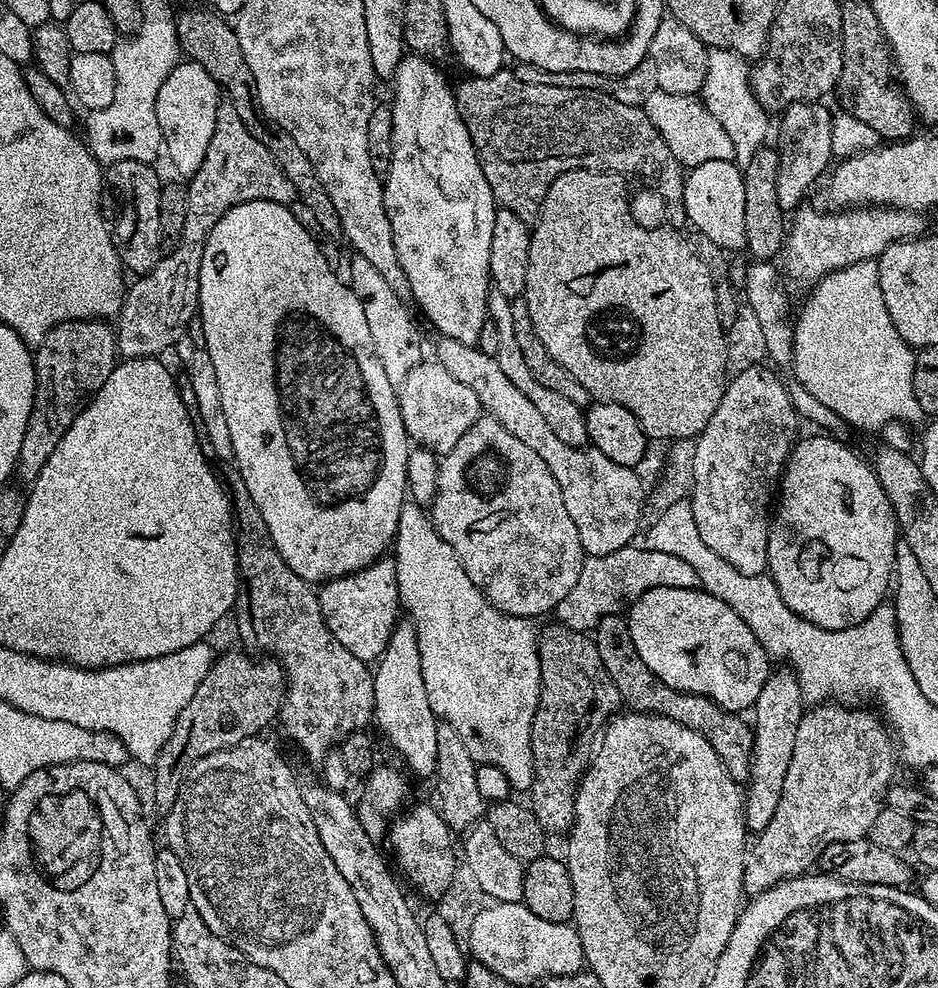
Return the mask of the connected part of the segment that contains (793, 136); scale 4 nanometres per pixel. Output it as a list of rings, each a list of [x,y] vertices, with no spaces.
[[[815,100],[794,102],[784,109],[779,117],[779,120],[781,119],[780,133],[774,141],[780,154],[778,158],[778,206],[782,206],[786,214],[795,213],[805,203],[804,195],[811,190],[812,183],[820,175],[821,179],[833,163],[834,153],[831,150],[833,109],[827,108],[826,105],[827,103]]]

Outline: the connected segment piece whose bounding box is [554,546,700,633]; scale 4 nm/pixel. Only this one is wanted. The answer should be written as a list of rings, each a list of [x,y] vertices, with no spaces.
[[[647,546],[636,547],[614,550],[614,554],[588,556],[582,566],[582,574],[578,574],[578,582],[574,582],[570,594],[566,594],[554,609],[555,619],[570,630],[591,633],[599,620],[623,613],[646,590],[700,588],[694,566],[690,566],[690,562],[682,562],[678,554],[666,554]]]

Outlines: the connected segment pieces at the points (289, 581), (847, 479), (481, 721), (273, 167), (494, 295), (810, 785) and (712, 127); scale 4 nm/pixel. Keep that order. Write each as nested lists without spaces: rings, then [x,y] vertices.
[[[232,466],[221,468],[224,469],[219,469],[218,475],[230,497],[236,534],[236,632],[245,649],[267,654],[283,666],[286,687],[278,724],[284,727],[285,734],[300,747],[306,759],[319,762],[351,732],[365,731],[369,727],[367,724],[373,723],[374,672],[365,660],[354,658],[354,654],[330,634],[322,618],[317,589],[282,562],[282,554],[278,554],[274,538],[270,538],[270,530],[266,522],[262,522],[262,514],[258,506],[254,506],[254,498],[250,498],[250,490],[246,490],[246,482],[242,482],[240,473]]]
[[[814,434],[797,439],[792,446],[792,453],[784,463],[784,471],[778,481],[778,499],[774,504],[774,515],[768,526],[768,570],[767,575],[778,586],[778,594],[782,594],[782,602],[794,610],[806,622],[814,622],[814,626],[825,628],[827,632],[837,632],[843,628],[854,628],[872,613],[879,604],[885,603],[893,583],[893,564],[895,562],[895,542],[898,537],[895,510],[887,500],[879,480],[873,472],[873,465],[863,460],[856,452],[851,452],[840,438],[832,434]]]
[[[405,502],[402,506],[402,514],[398,518],[398,530],[394,541],[394,559],[400,606],[405,613],[408,611],[407,619],[416,631],[418,654],[422,656],[422,682],[426,682],[426,698],[430,698],[430,710],[434,710],[436,717],[443,723],[454,726],[454,730],[458,730],[458,738],[462,738],[462,742],[466,742],[466,750],[470,750],[473,758],[482,764],[498,766],[502,770],[502,774],[506,774],[506,778],[510,778],[513,789],[517,793],[527,793],[532,787],[530,734],[532,733],[532,723],[534,722],[534,714],[540,697],[540,663],[538,662],[538,650],[536,649],[537,629],[535,627],[532,629],[528,625],[531,623],[525,617],[511,616],[505,612],[500,612],[493,604],[488,602],[487,598],[478,590],[478,586],[474,586],[474,582],[470,582],[470,574],[466,574],[466,570],[462,570],[462,562],[458,562],[450,542],[442,539],[438,534],[438,530],[432,525],[429,513],[415,502]]]
[[[226,98],[221,99],[218,106],[218,118],[214,118],[214,135],[210,137],[210,147],[206,150],[206,158],[202,158],[202,166],[187,181],[188,197],[186,198],[186,226],[182,226],[182,238],[178,238],[178,246],[174,246],[167,254],[161,255],[154,270],[137,275],[136,280],[126,288],[124,304],[120,307],[116,333],[116,350],[121,357],[137,360],[143,356],[159,357],[160,352],[172,348],[184,336],[188,323],[195,321],[200,307],[200,271],[202,270],[202,254],[204,244],[208,240],[210,230],[229,210],[246,202],[278,202],[291,205],[296,200],[294,185],[290,178],[282,174],[278,162],[274,162],[270,150],[246,130],[246,122],[238,118],[238,110]]]
[[[495,290],[489,291],[488,320],[495,323],[498,339],[502,342],[499,344],[498,354],[495,356],[498,366],[502,366],[502,374],[506,374],[506,378],[510,378],[510,382],[514,382],[514,386],[518,386],[518,390],[522,390],[523,394],[530,398],[532,405],[541,412],[542,418],[546,418],[550,430],[554,430],[558,439],[566,442],[566,446],[585,447],[588,444],[585,409],[574,406],[574,402],[570,402],[570,398],[562,398],[562,394],[557,394],[554,390],[542,386],[542,382],[538,382],[538,378],[534,378],[534,374],[530,374],[530,366],[526,366],[526,358],[522,354],[521,348],[518,347],[518,338],[514,338],[512,301],[506,298],[506,294]]]
[[[825,702],[809,707],[804,717],[798,722],[798,735],[794,738],[794,754],[790,758],[790,766],[786,770],[786,778],[782,782],[782,798],[778,798],[778,810],[774,810],[774,818],[770,818],[770,826],[762,830],[754,840],[750,848],[750,855],[747,857],[744,866],[744,891],[749,897],[757,896],[770,886],[774,886],[783,880],[789,880],[794,876],[805,875],[808,868],[819,861],[822,850],[834,842],[850,842],[851,840],[863,840],[867,837],[870,826],[874,826],[874,818],[878,818],[882,805],[886,800],[886,793],[893,783],[892,767],[898,764],[894,755],[894,740],[890,735],[883,719],[872,712],[867,712],[864,706],[845,706],[839,702]]]
[[[659,91],[650,94],[642,107],[650,122],[654,122],[658,134],[662,134],[662,142],[670,146],[670,154],[674,154],[674,158],[678,158],[685,169],[692,169],[714,159],[734,161],[734,145],[730,142],[729,135],[722,130],[721,123],[710,114],[700,98]]]

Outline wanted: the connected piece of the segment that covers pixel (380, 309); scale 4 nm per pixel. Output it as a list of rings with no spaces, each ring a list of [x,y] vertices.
[[[353,255],[351,259],[348,264],[348,276],[346,272],[347,283],[358,298],[358,302],[362,302],[362,310],[366,314],[366,326],[370,326],[370,338],[374,342],[374,350],[378,350],[378,362],[382,362],[382,370],[386,370],[386,378],[390,378],[390,382],[398,386],[406,382],[406,374],[410,374],[410,370],[414,370],[414,366],[418,366],[425,359],[424,344],[420,341],[420,328],[412,321],[412,316],[408,313],[409,305],[406,300],[404,305],[404,300],[400,297],[401,293],[392,288],[390,282],[382,278],[382,274],[378,274],[373,263],[366,262],[366,258],[357,255]]]

